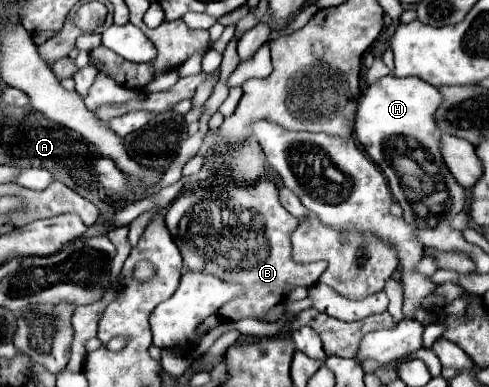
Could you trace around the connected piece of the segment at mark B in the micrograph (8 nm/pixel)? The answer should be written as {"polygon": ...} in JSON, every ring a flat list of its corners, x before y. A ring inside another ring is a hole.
{"polygon":[[258,180,254,186,248,188,234,188,224,192,186,192,178,200,174,200,166,214,164,214,166,228,178,246,184,266,188,270,200,270,222,278,226,282,242,284,244,294,226,302,218,316,226,320,242,320,242,318,262,318,272,306,282,302,294,288,310,288,318,282,320,274,326,270,326,262,312,262,312,264,296,264,292,260,292,242,290,236,296,230,298,222,278,200,278,188,270,180]]}

